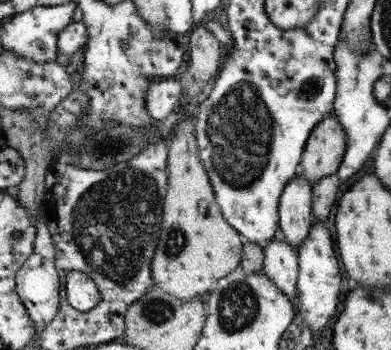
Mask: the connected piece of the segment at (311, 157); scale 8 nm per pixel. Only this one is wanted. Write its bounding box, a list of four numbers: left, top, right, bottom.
[299,112,347,187]

